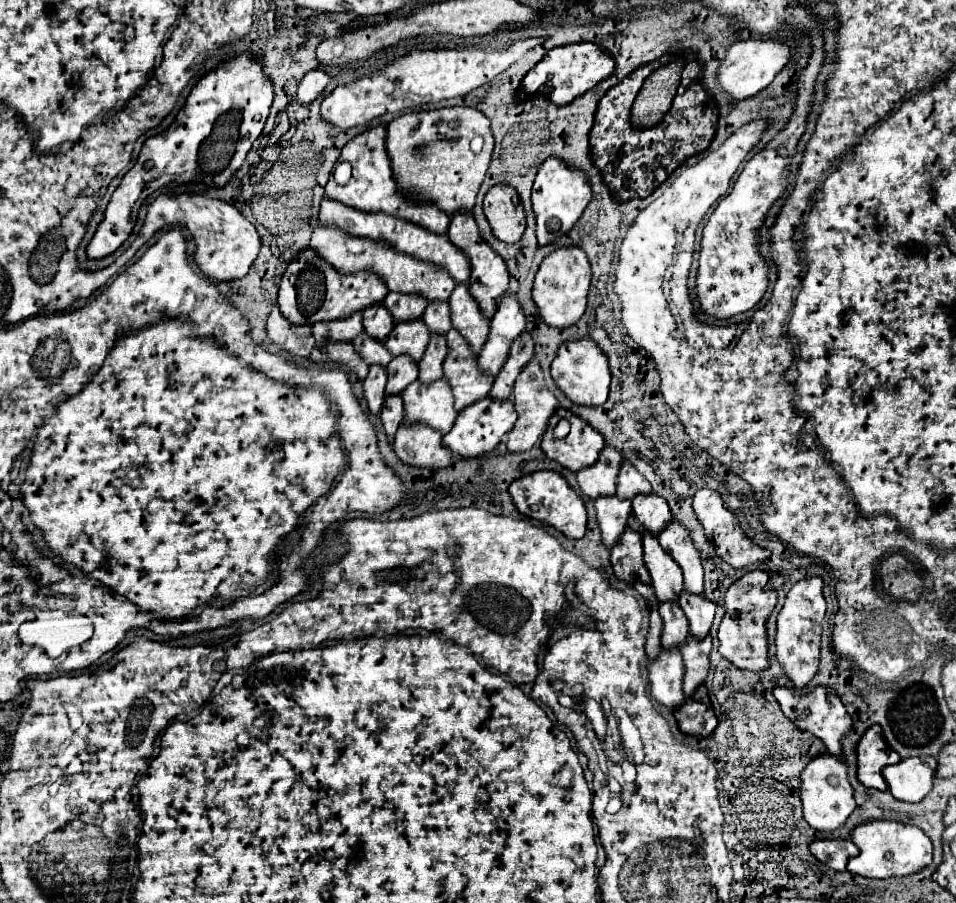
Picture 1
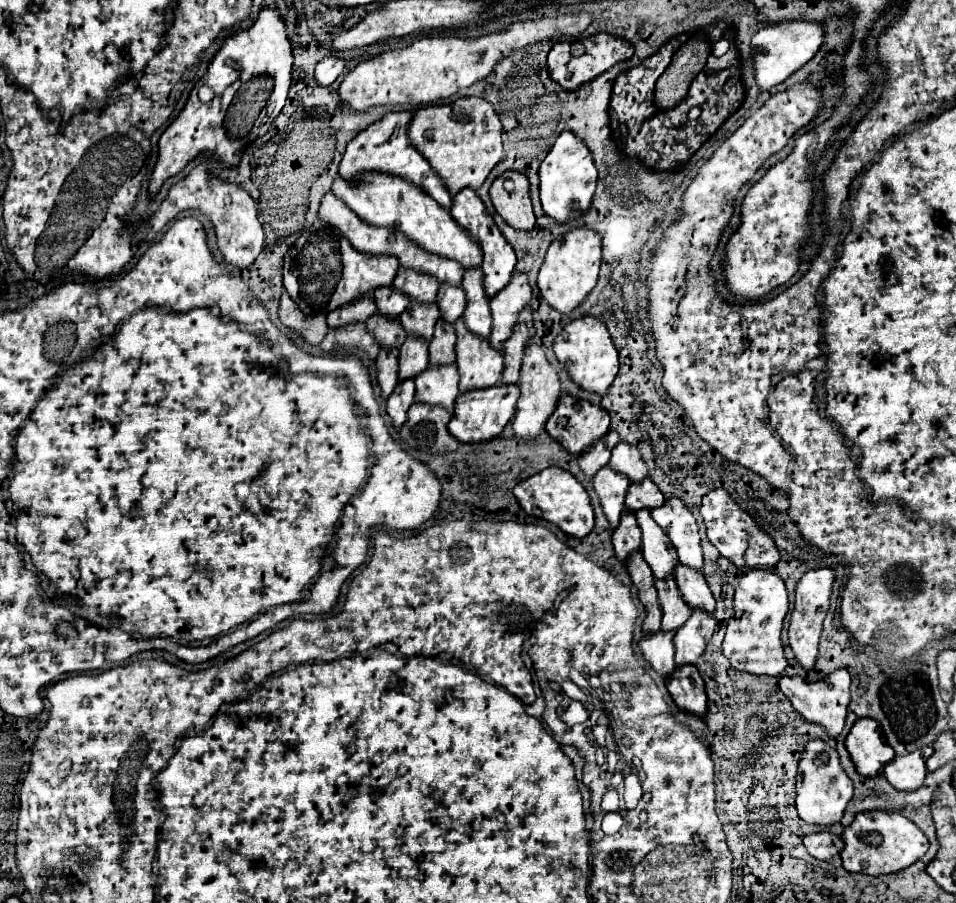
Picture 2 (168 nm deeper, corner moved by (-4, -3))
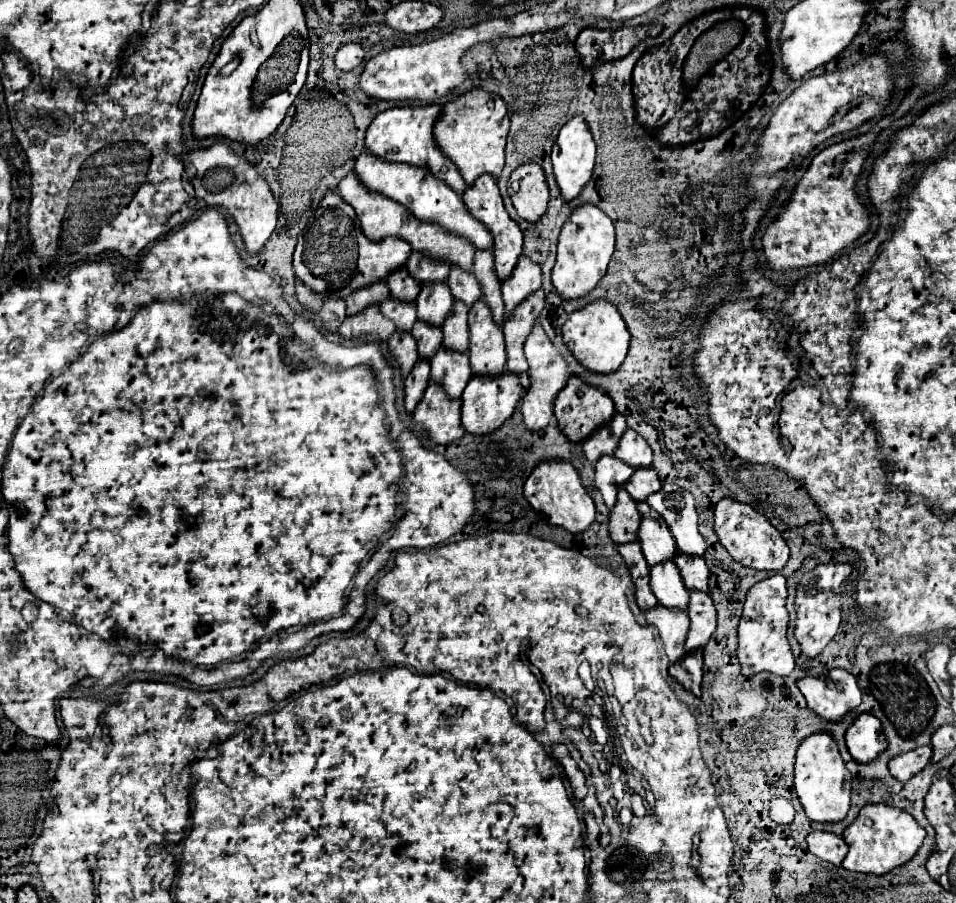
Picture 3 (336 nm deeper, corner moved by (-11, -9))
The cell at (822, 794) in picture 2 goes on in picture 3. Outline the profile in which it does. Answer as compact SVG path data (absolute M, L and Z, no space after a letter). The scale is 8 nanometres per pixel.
M823 731L813 733L799 745L797 755L795 755L793 787L811 821L833 823L833 821L845 819L849 811L849 799L851 799L851 777L847 775L847 767L829 733L823 733Z

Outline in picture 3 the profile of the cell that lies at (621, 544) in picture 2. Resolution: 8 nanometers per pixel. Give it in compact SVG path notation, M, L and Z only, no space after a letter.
M619 487L619 495L617 495L617 503L611 509L611 517L609 517L609 535L617 545L635 541L637 531L639 531L639 511L635 507L635 501L629 497L629 493Z

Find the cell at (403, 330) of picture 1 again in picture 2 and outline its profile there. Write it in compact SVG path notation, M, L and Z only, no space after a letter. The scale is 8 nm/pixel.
M412 303L400 315L400 325L408 335L416 335L424 341L430 341L438 317L440 317L440 313L438 313L438 307L434 303L428 303L428 305Z

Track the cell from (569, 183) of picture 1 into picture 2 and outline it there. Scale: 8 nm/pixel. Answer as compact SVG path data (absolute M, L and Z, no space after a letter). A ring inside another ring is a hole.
M562 131L540 165L540 201L544 213L548 213L548 217L552 217L556 223L566 223L568 219L584 215L592 205L596 185L598 185L598 169L592 161L588 147L570 131ZM574 201L576 209L572 209Z

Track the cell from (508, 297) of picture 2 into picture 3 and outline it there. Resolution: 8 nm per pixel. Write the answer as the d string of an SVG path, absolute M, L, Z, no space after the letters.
M521 255L517 267L511 271L509 279L503 281L503 301L505 315L509 315L529 293L541 287L541 267L539 263L531 263L527 255Z

